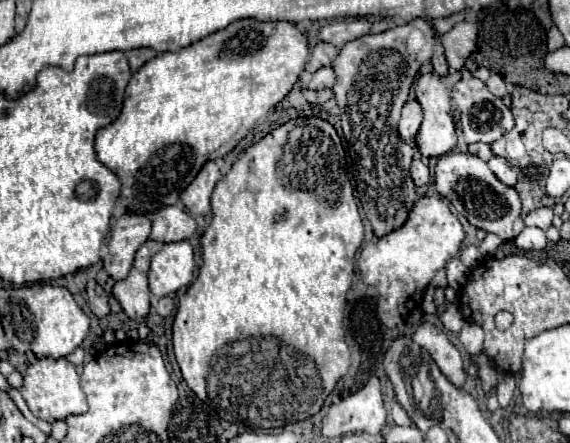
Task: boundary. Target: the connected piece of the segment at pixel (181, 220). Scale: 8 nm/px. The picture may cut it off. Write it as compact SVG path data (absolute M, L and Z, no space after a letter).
M172 205L162 207L152 215L152 239L160 243L188 241L196 231L196 221L184 209Z

